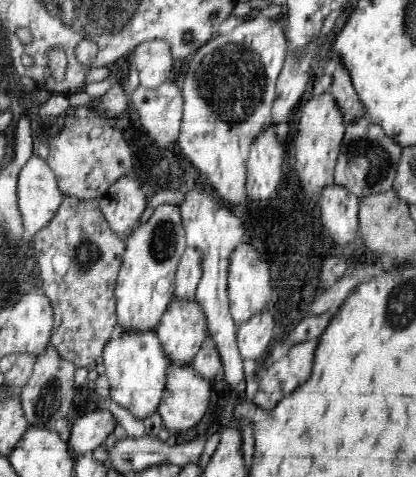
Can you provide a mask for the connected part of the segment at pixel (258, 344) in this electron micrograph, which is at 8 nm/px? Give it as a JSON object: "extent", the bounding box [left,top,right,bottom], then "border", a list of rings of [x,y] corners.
{"extent":[236,312,274,359],"border":[[[269,312],[259,313],[247,323],[236,325],[236,340],[240,355],[244,359],[260,359],[268,352],[274,333],[274,321],[268,318]]]}

